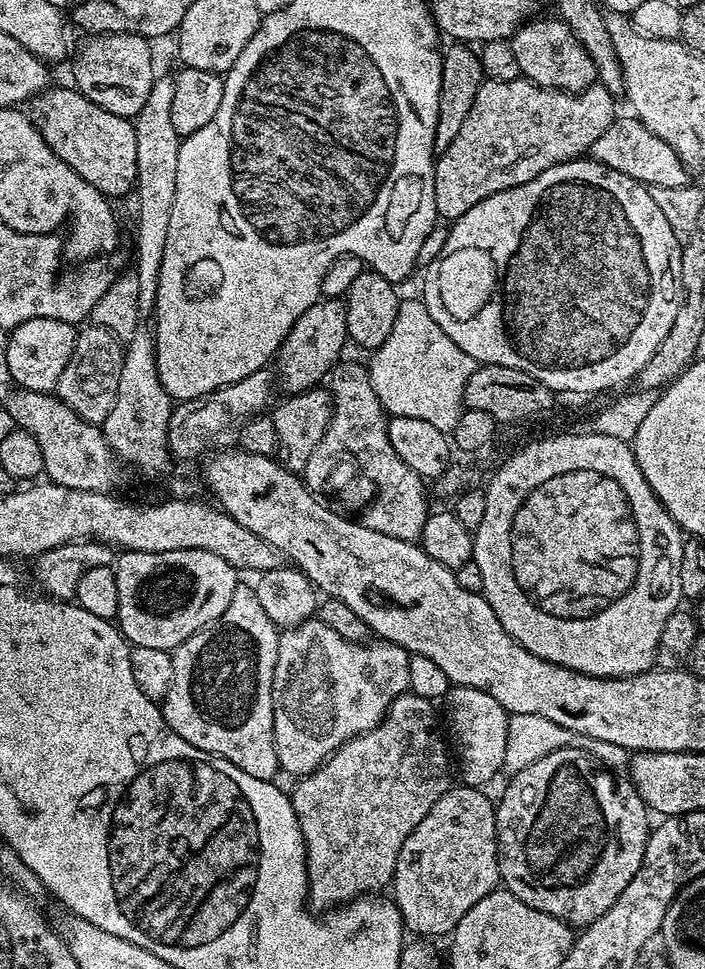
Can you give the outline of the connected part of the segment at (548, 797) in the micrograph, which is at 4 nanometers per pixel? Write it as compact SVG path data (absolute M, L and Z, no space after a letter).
M562 748L513 775L496 810L496 849L503 887L526 906L583 930L593 924L638 874L650 835L650 809L627 775L616 775L580 749Z

